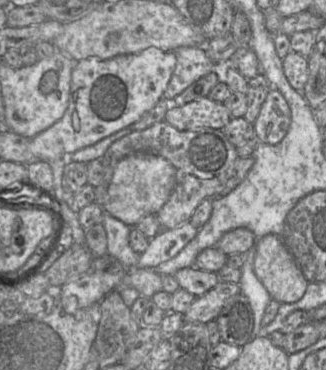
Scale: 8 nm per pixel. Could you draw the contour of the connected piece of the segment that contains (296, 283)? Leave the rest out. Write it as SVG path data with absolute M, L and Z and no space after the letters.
M268 234L255 243L254 272L271 298L281 304L300 300L309 284L281 237Z

